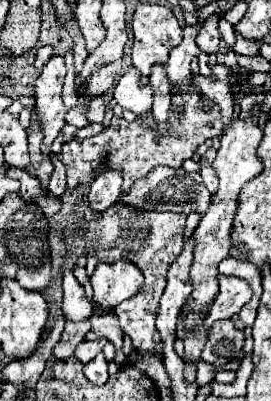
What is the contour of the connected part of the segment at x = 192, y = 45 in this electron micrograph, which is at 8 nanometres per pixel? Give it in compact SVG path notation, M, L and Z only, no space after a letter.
M197 25L193 27L183 27L183 41L171 49L171 55L169 55L169 63L167 63L167 77L169 77L169 83L173 87L177 87L179 81L183 79L191 79L191 63L197 59L197 55L201 53L197 49L197 43L195 43L195 35L197 35Z

